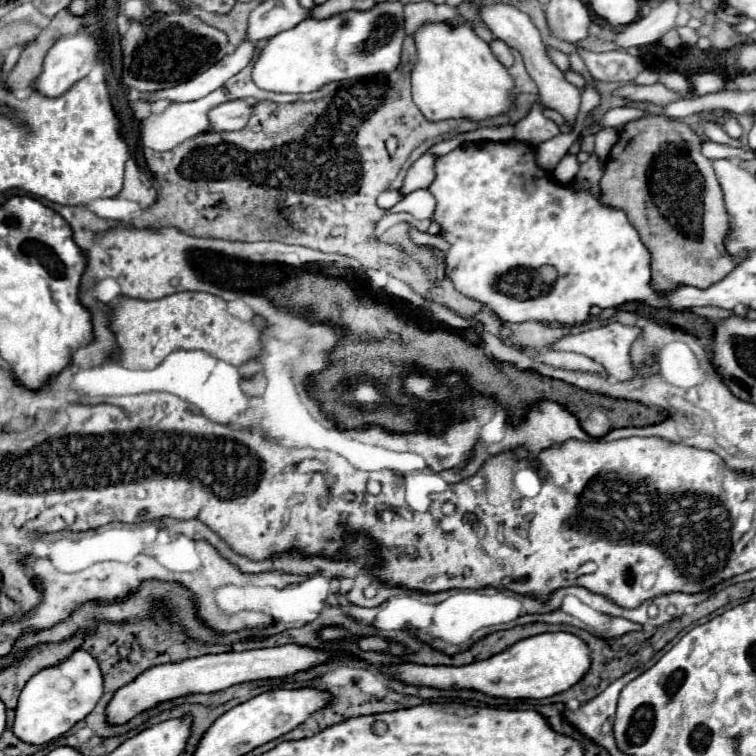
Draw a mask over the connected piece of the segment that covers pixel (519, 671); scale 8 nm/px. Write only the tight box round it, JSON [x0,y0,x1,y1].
[385,632,591,698]

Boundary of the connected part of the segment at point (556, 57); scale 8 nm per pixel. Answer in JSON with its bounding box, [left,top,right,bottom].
[547,48,569,70]

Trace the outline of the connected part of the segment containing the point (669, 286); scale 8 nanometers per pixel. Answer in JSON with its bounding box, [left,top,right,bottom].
[599,118,737,292]

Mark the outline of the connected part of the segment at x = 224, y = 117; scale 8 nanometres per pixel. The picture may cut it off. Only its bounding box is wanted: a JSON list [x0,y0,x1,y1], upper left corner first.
[209,100,253,132]

